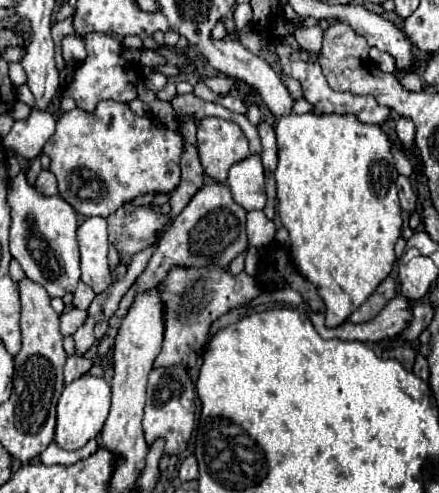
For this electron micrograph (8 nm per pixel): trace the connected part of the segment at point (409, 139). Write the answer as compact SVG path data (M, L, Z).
M401 117L401 119L397 121L397 125L395 125L395 131L397 131L397 137L401 139L401 143L403 143L403 147L405 147L405 149L413 147L413 139L415 139L415 125L411 123L411 119Z

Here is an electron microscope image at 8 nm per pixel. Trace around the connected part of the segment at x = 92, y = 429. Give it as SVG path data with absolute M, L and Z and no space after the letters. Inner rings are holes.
M91 373L65 385L65 391L57 403L57 427L55 443L67 451L85 447L91 439L97 439L111 407L111 387L103 377L93 377Z

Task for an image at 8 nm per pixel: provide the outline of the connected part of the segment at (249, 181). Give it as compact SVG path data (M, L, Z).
M251 155L241 163L235 163L229 169L227 183L235 203L239 203L245 211L265 209L267 197L265 197L265 183L263 183L263 165L259 155Z

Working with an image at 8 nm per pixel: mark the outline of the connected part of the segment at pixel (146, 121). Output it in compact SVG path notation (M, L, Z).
M61 89L53 97L53 109L57 115L57 129L53 137L45 143L43 153L51 157L51 171L59 183L59 195L75 207L77 213L85 217L109 217L125 203L147 193L151 195L171 195L181 181L181 155L185 153L185 141L179 131L171 131L165 123L153 115L135 115L127 103L113 99L103 99L93 111L71 109L61 111Z

